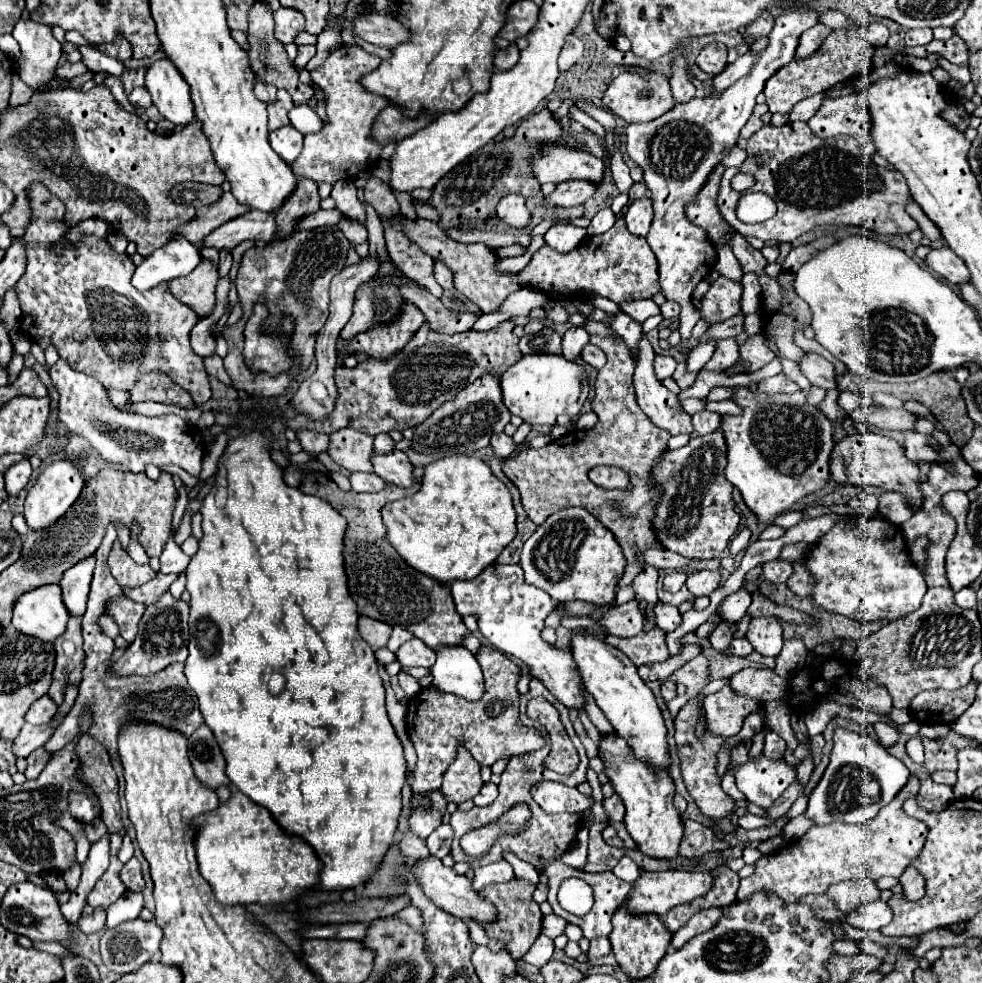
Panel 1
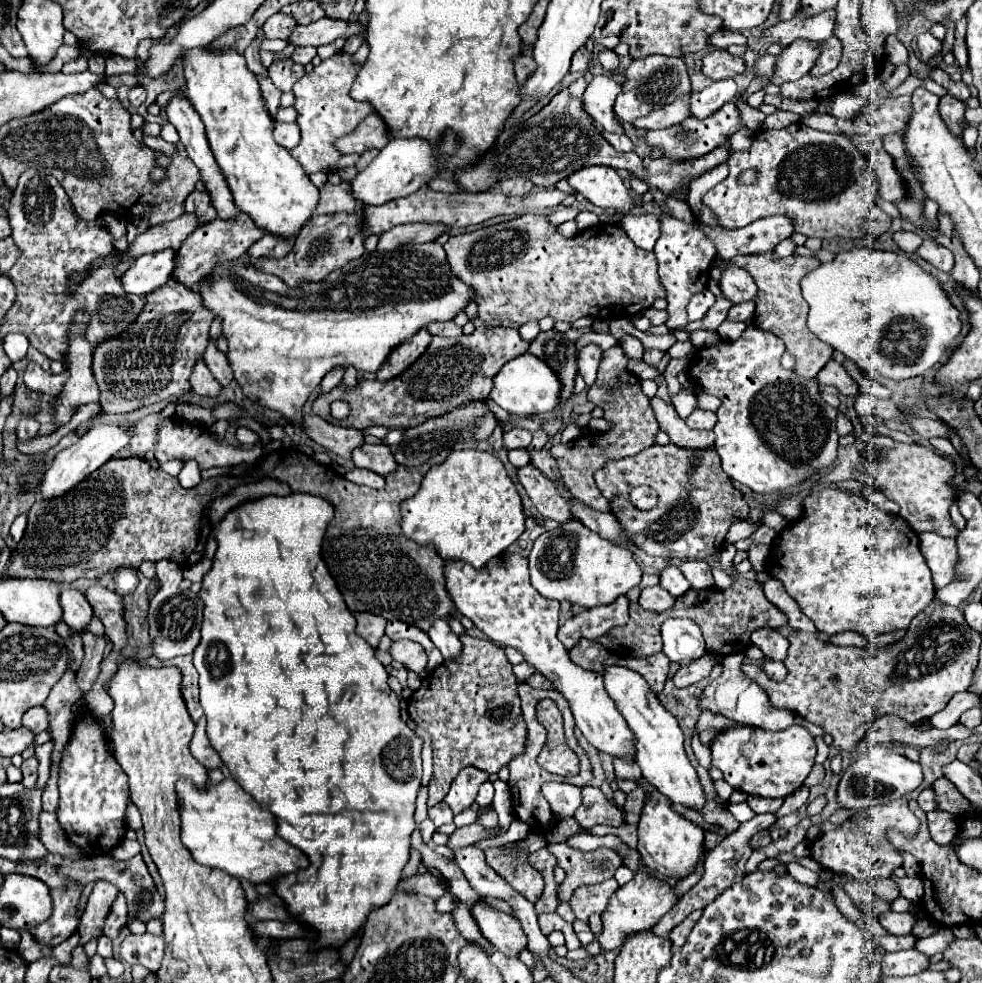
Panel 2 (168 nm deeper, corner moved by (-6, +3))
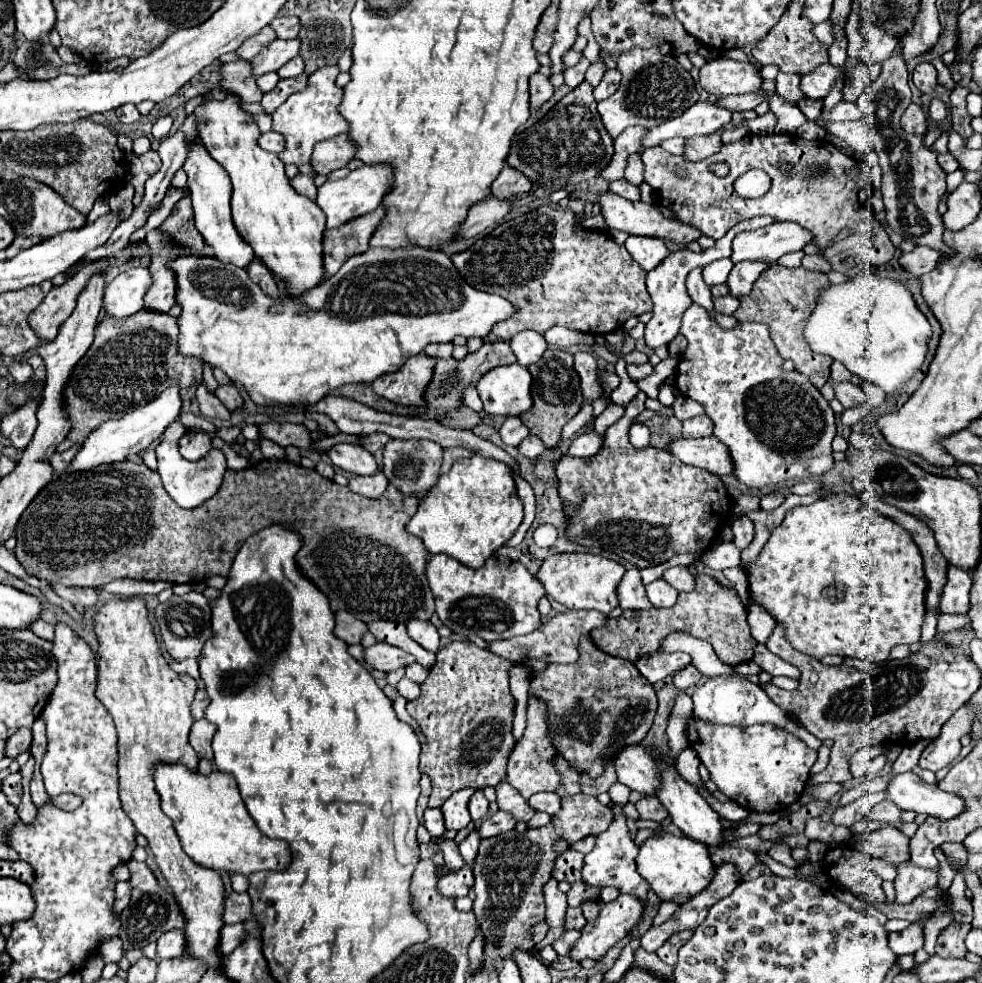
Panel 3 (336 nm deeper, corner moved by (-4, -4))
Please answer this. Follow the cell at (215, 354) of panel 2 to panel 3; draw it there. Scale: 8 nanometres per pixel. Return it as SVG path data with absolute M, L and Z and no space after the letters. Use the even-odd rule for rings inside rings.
M229 384L229 386L219 386L219 388L217 388L217 398L223 400L223 404L225 404L229 410L237 410L237 408L243 406L243 398L241 398L239 390L237 390L233 384Z

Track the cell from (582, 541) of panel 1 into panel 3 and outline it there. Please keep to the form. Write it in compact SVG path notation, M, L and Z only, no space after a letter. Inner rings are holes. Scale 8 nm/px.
M555 554L549 556L537 578L545 586L547 594L555 598L559 604L571 610L597 610L609 614L613 608L619 606L617 602L617 584L623 578L625 568L613 560L595 554Z

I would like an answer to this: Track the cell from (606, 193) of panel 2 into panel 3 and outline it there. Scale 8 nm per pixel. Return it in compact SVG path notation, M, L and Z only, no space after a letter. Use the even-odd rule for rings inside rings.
M603 192L599 194L599 204L601 204L601 212L609 224L609 228L615 230L623 230L631 236L651 236L651 238L663 238L663 240L671 240L675 244L689 244L689 242L697 242L701 236L699 228L693 228L691 224L685 224L677 218L665 218L657 206L653 204L643 204L643 202L629 202L621 196L615 196L611 192Z

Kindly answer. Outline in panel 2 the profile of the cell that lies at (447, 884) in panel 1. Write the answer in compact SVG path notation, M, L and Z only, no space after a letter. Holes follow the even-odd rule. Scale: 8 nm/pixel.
M477 899L469 911L479 925L481 935L503 955L517 957L527 945L527 937L511 913L503 913L493 905L487 905L483 899Z

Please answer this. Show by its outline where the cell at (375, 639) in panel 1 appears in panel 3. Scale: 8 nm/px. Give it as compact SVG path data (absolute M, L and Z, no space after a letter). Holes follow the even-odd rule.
M335 612L335 636L345 644L359 644L361 636L367 632L367 624L349 616L349 612Z

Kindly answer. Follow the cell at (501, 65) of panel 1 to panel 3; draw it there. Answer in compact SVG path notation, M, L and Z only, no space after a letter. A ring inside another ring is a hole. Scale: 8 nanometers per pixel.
M533 74L529 80L529 94L531 94L531 108L539 108L543 106L551 96L553 96L555 88L551 86L549 78L545 78L543 74Z

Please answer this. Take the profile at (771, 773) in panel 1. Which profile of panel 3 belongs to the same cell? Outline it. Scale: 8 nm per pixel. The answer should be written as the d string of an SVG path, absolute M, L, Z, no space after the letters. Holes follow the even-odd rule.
M689 716L685 734L717 788L749 812L787 810L805 790L811 766L817 760L817 752L803 740L783 728L773 728L773 724L719 726L709 724L707 720L697 720L697 716Z

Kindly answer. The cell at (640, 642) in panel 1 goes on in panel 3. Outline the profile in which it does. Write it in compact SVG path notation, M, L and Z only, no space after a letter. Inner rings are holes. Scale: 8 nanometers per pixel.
M705 574L695 578L695 588L691 592L679 594L679 600L673 608L625 610L619 618L611 618L605 628L595 628L591 636L603 652L633 662L645 654L657 652L661 640L673 632L687 632L699 640L707 640L713 646L717 658L731 668L741 662L751 662L753 648L757 644L749 632L747 614L737 592L733 588L721 586L715 578Z

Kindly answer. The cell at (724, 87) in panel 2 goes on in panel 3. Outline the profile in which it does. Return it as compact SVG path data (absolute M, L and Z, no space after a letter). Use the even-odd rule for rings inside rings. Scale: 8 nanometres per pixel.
M697 102L689 110L685 110L679 118L649 128L641 140L641 146L643 150L655 148L661 144L661 140L675 138L675 136L683 136L683 138L707 136L725 128L729 122L731 122L729 110L711 102Z

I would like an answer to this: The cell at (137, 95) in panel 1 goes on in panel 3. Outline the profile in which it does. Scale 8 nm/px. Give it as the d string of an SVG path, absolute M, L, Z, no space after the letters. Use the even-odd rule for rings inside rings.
M125 104L125 106L117 108L115 114L117 114L119 122L123 122L123 124L131 124L131 122L137 122L139 120L139 110L133 104Z

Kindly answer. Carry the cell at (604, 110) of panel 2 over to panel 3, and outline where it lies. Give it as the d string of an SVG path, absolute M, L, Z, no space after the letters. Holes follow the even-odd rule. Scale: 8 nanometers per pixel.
M599 58L595 64L591 64L591 66L587 68L587 72L585 72L585 80L587 80L591 86L597 86L597 84L601 82L605 70L607 70L607 68L605 68L605 62L603 62L603 58Z

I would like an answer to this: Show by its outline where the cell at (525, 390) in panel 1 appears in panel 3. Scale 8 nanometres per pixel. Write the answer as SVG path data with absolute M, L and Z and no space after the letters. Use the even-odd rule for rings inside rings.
M497 366L477 382L483 410L491 416L519 416L531 408L531 374L525 366Z

